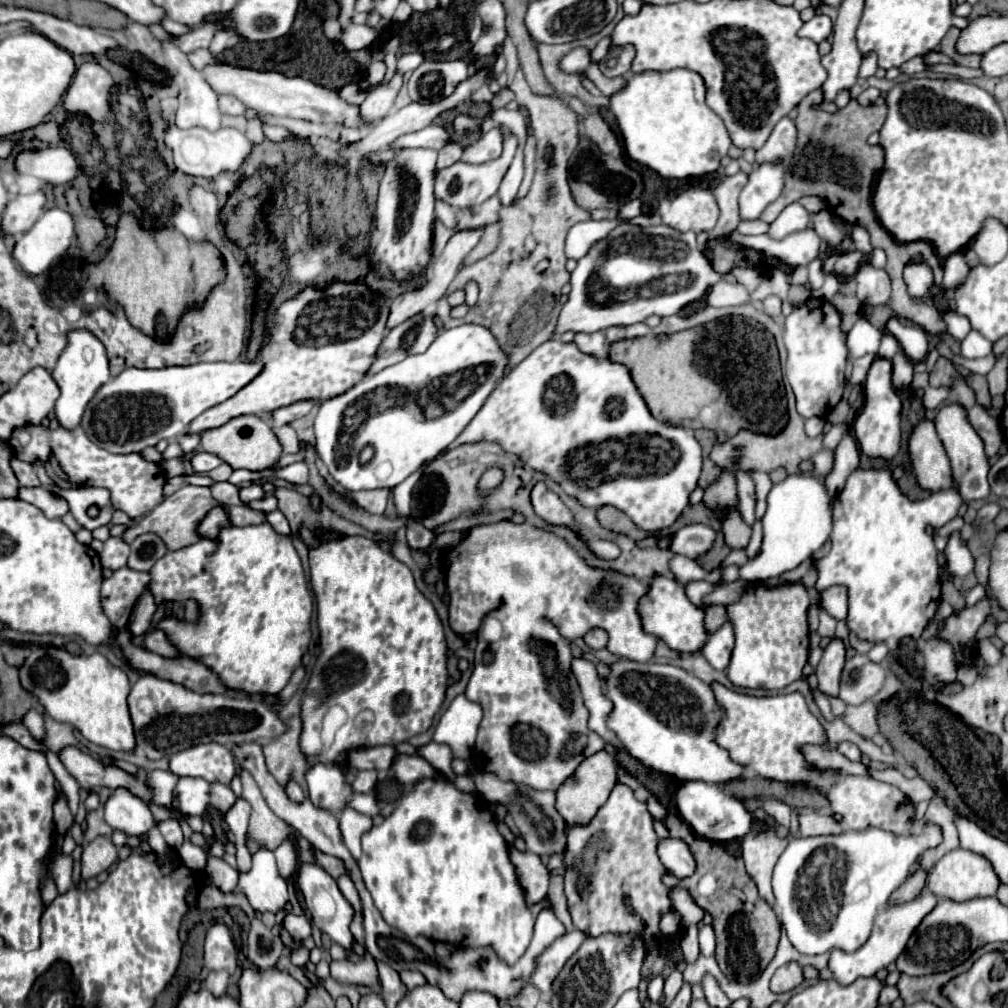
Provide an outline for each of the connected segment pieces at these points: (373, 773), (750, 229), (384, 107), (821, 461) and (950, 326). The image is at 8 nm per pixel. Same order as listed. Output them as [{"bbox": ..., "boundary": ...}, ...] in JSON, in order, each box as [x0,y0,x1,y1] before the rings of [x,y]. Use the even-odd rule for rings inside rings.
[{"bbox":[351,770,377,792],"boundary":[[[361,770],[351,780],[351,788],[355,792],[371,792],[375,784],[377,784],[377,770]]]},{"bbox":[739,220,769,236],"boundary":[[[763,220],[741,222],[741,224],[739,224],[739,232],[741,232],[741,234],[751,234],[751,236],[767,234],[767,232],[769,232],[769,224],[767,224],[767,222],[763,222]]]},{"bbox":[361,72,403,126],"boundary":[[[395,72],[387,84],[373,88],[373,92],[361,104],[361,118],[363,118],[365,126],[373,124],[379,118],[385,118],[391,112],[401,86],[403,86],[403,74]]]},{"bbox":[813,448,833,476],"boundary":[[[823,448],[821,452],[817,452],[813,456],[813,462],[815,462],[815,472],[819,476],[827,476],[831,472],[831,468],[833,468],[833,450]]]},{"bbox":[939,308,971,342],"boundary":[[[951,308],[939,310],[939,316],[941,316],[941,320],[945,322],[945,332],[947,332],[949,336],[953,336],[955,340],[961,342],[961,340],[971,332],[969,320],[967,320],[965,316],[957,314],[955,310],[951,310]]]}]

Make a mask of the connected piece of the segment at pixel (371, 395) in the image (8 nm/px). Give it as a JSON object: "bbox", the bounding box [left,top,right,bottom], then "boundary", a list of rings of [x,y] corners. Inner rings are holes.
{"bbox":[315,324,509,492],"boundary":[[[461,324],[443,330],[423,354],[407,356],[405,360],[355,384],[345,394],[325,400],[315,416],[317,454],[321,456],[333,480],[349,492],[395,488],[415,470],[419,470],[427,460],[437,458],[453,444],[453,440],[465,430],[497,382],[503,378],[507,364],[509,356],[501,352],[489,328],[481,324]],[[365,446],[373,446],[375,456],[369,462],[359,464],[359,454]]]}

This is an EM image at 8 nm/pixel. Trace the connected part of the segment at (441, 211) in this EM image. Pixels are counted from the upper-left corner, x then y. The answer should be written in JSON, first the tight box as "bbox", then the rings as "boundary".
{"bbox":[435,200,459,230],"boundary":[[[437,200],[435,214],[437,214],[437,218],[439,218],[447,228],[451,228],[451,230],[457,230],[457,222],[459,222],[459,214],[457,214],[457,212],[459,212],[457,208],[451,208],[451,206],[447,206],[447,204],[443,204],[443,202]]]}

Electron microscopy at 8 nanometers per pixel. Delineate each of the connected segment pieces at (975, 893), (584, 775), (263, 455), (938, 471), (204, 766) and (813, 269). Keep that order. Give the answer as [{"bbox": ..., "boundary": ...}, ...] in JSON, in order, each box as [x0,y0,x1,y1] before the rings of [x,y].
[{"bbox":[927,848,999,902],"boundary":[[[957,848],[957,850],[951,850],[949,854],[945,854],[931,868],[931,872],[927,876],[927,888],[937,898],[949,898],[955,902],[965,902],[965,900],[979,898],[979,896],[995,896],[997,888],[999,888],[999,880],[997,880],[997,874],[993,872],[989,860],[985,860],[983,856],[977,856],[975,852]]]},{"bbox":[557,750,617,826],"boundary":[[[601,750],[601,752],[585,758],[577,766],[577,772],[573,772],[573,776],[569,776],[569,780],[565,780],[565,784],[561,784],[561,788],[557,790],[557,812],[565,818],[565,822],[569,826],[587,824],[595,816],[595,812],[605,804],[605,800],[609,798],[615,784],[617,784],[617,762],[609,752]]]},{"bbox":[201,416,281,470],"boundary":[[[237,416],[223,424],[221,428],[209,428],[201,432],[201,448],[209,454],[219,456],[223,462],[231,464],[233,470],[237,468],[247,468],[247,470],[263,470],[263,468],[273,468],[277,458],[281,456],[281,444],[269,426],[259,416]]]},{"bbox":[909,420,953,492],"boundary":[[[921,420],[909,438],[909,456],[921,488],[937,492],[953,486],[949,458],[931,420]]]},{"bbox":[169,744,235,784],"boundary":[[[199,744],[169,758],[169,770],[177,776],[201,776],[209,782],[229,784],[235,770],[235,758],[223,744]]]},{"bbox":[808,258,825,290],"boundary":[[[815,258],[808,266],[808,283],[811,290],[819,289],[825,280],[825,274],[822,270],[823,262],[819,258]]]}]

